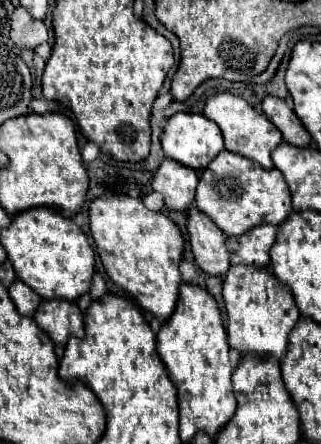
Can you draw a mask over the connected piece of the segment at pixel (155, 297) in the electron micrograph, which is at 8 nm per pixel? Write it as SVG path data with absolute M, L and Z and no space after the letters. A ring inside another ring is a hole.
M114 194L114 196L100 196L90 202L90 230L96 242L96 250L100 260L106 268L106 274L112 278L116 286L126 290L144 310L152 312L158 318L168 318L178 300L178 288L182 284L182 276L178 264L182 260L184 238L178 226L162 212L150 212L140 198L132 198L128 194Z

